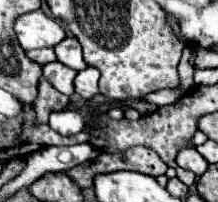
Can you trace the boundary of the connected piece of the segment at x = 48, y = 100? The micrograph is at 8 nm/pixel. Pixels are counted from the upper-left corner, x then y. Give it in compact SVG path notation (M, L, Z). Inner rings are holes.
M45 78L39 82L39 94L35 98L35 112L37 112L37 122L45 124L49 118L51 110L63 110L69 104L69 98L61 92L57 92Z

